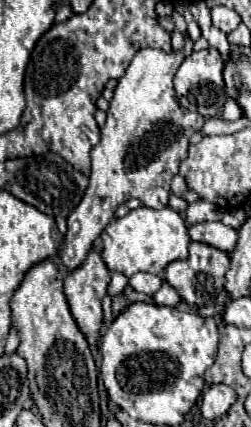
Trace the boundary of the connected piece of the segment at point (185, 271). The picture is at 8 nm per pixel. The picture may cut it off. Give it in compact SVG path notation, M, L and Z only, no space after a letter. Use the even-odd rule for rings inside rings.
M193 241L189 245L189 257L173 261L165 267L165 281L179 293L179 297L191 307L213 305L225 285L225 273L229 271L229 255L207 243Z

